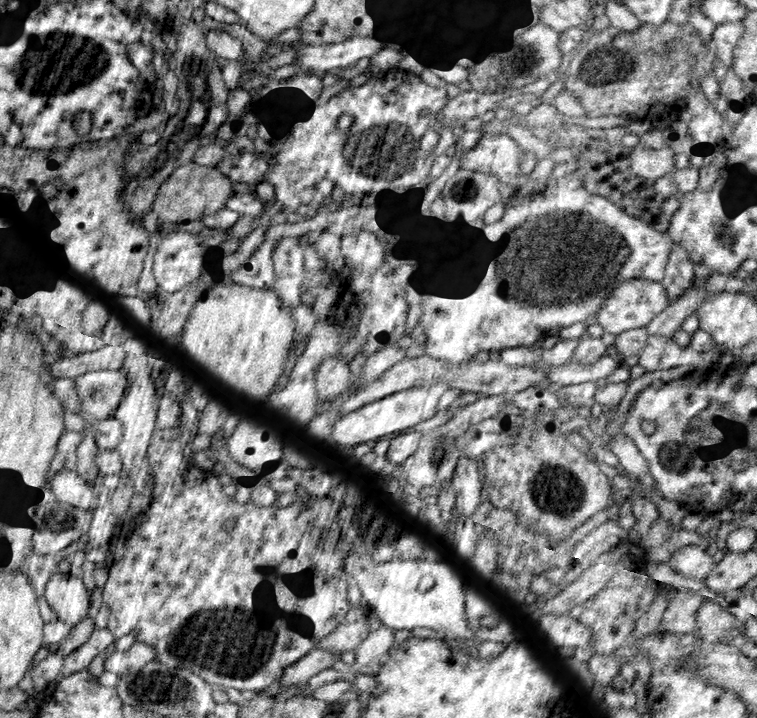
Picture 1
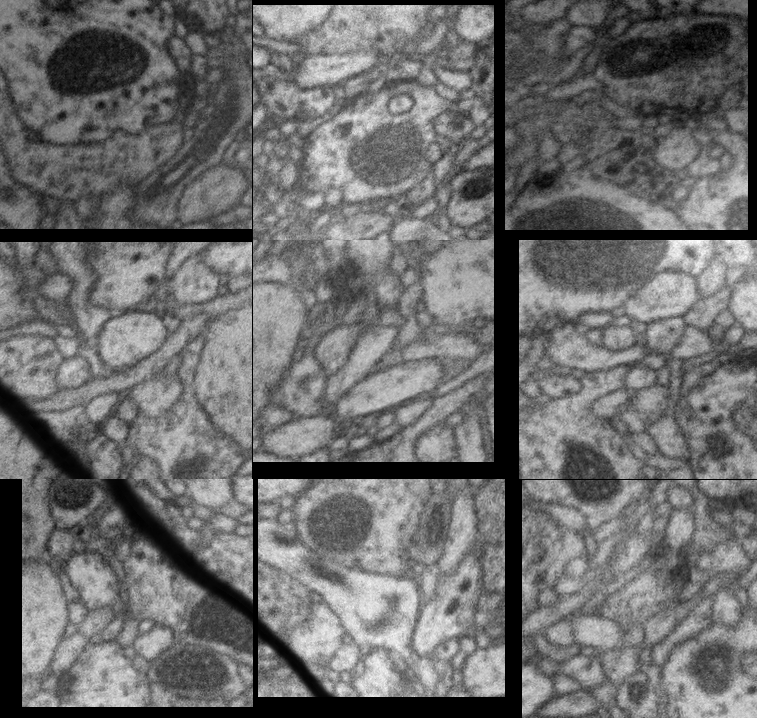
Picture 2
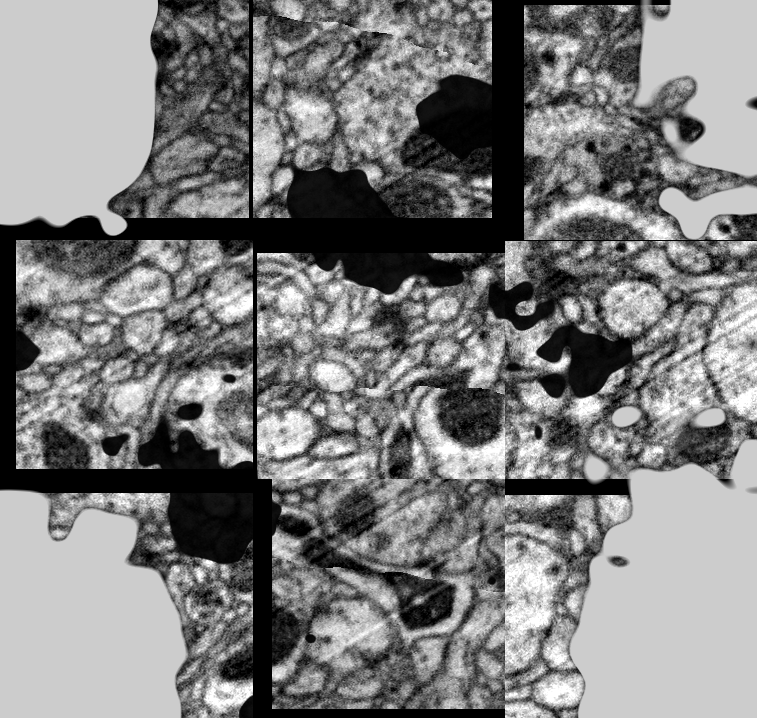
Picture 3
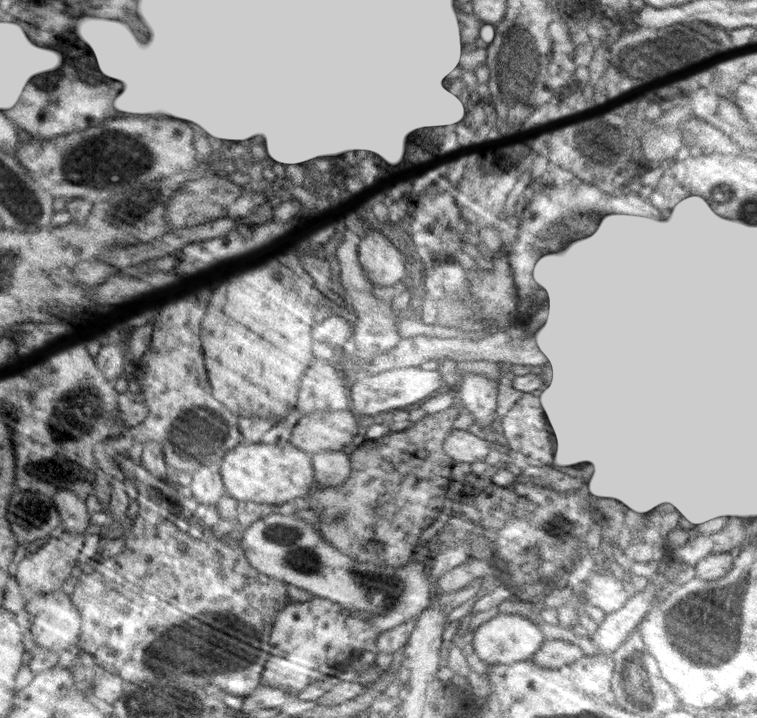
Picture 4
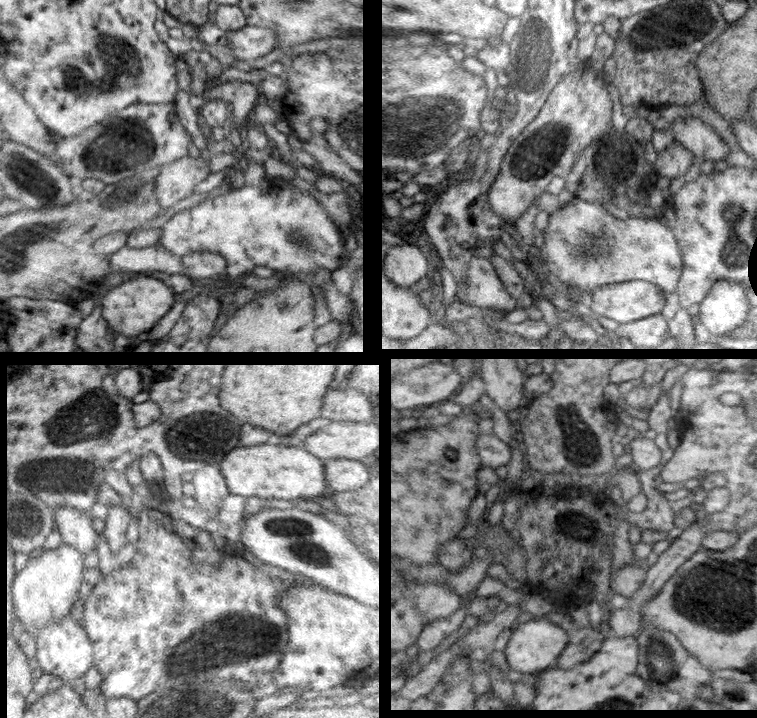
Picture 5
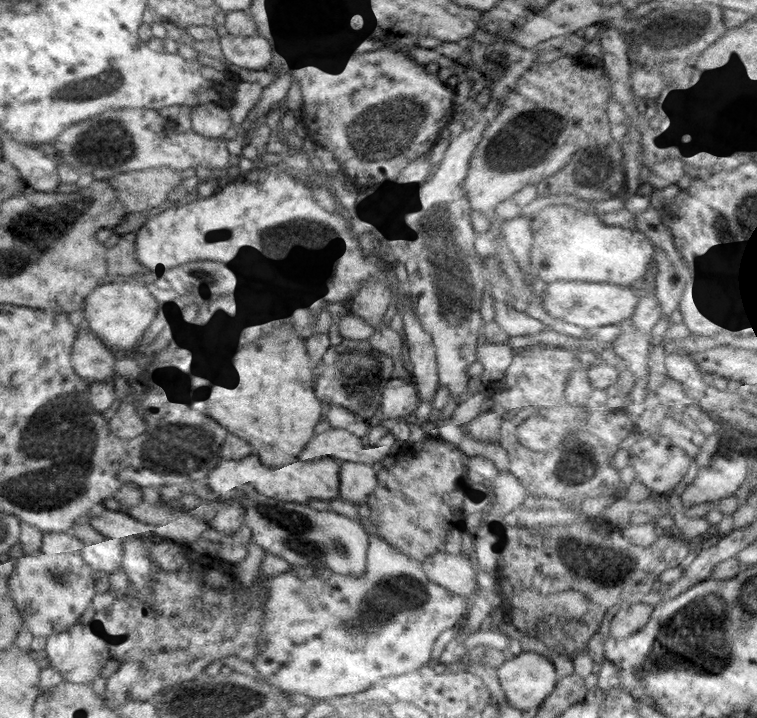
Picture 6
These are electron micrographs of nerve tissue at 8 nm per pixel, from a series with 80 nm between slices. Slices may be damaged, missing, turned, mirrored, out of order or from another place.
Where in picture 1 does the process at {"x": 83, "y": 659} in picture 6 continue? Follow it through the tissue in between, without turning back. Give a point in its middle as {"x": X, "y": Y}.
{"x": 66, "y": 594}

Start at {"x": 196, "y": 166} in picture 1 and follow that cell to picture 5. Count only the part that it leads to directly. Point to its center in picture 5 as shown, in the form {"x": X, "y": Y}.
{"x": 173, "y": 184}

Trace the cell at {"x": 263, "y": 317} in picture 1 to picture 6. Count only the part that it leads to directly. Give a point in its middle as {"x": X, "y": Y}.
{"x": 264, "y": 392}

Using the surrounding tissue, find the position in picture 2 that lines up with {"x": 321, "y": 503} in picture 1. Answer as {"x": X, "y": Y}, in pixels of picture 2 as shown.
{"x": 270, "y": 524}

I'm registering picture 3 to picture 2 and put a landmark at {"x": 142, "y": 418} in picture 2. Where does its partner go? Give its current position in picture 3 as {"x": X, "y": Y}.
{"x": 654, "y": 389}

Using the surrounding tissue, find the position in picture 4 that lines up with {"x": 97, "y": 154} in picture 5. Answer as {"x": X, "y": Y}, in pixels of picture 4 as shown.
{"x": 78, "y": 166}

